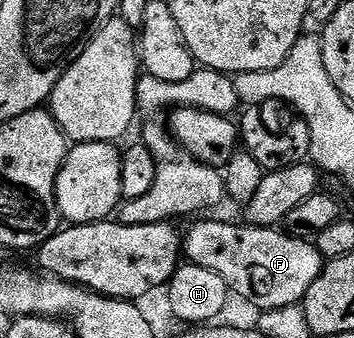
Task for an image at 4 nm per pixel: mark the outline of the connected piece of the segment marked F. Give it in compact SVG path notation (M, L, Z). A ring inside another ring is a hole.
M205 217L197 223L188 232L187 230L183 235L183 255L188 262L194 263L195 265L203 265L203 269L211 269L215 273L219 273L219 277L223 277L223 281L228 285L230 292L234 296L237 295L241 299L246 299L253 307L258 307L258 312L264 313L266 311L274 311L275 309L283 309L284 307L296 307L302 302L307 293L307 289L311 289L311 285L315 285L315 281L320 277L321 270L325 267L326 260L321 258L319 249L317 248L316 242L308 239L297 239L295 236L286 233L281 229L274 229L271 227L255 227L252 225L242 225L240 222L237 223L220 223L217 219L209 219L213 217Z

